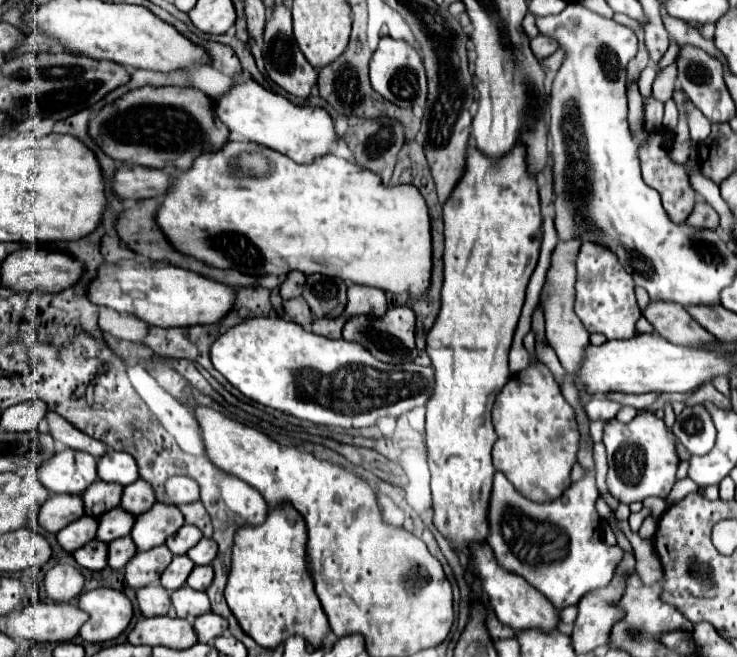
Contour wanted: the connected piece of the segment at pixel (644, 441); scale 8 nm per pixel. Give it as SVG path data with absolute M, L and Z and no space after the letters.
M641 410L637 416L623 424L617 418L607 420L603 428L603 444L607 448L609 458L609 474L607 486L609 492L623 504L641 502L647 496L667 498L675 484L675 470L679 466L677 456L677 440L669 432L663 420L659 420L653 412Z

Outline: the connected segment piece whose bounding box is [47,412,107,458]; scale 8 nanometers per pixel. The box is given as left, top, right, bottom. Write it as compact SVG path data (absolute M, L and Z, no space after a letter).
M49 412L47 414L47 422L51 428L51 434L55 440L67 444L73 450L81 450L81 452L89 452L95 458L101 458L107 452L107 446L87 434L83 434L81 430L77 430L75 426L71 426L67 420L63 420L63 416L59 416L57 412Z

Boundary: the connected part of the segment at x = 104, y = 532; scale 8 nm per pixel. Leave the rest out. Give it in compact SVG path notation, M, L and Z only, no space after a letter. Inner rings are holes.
M113 508L107 514L99 518L99 530L97 530L97 540L111 542L115 538L123 538L131 532L131 526L135 522L135 514L127 514L123 508Z

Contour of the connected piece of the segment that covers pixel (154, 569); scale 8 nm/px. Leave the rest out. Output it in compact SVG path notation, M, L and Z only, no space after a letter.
M165 544L155 546L147 552L137 552L131 558L131 562L125 566L125 580L135 590L159 582L163 570L169 566L171 560L173 554Z

